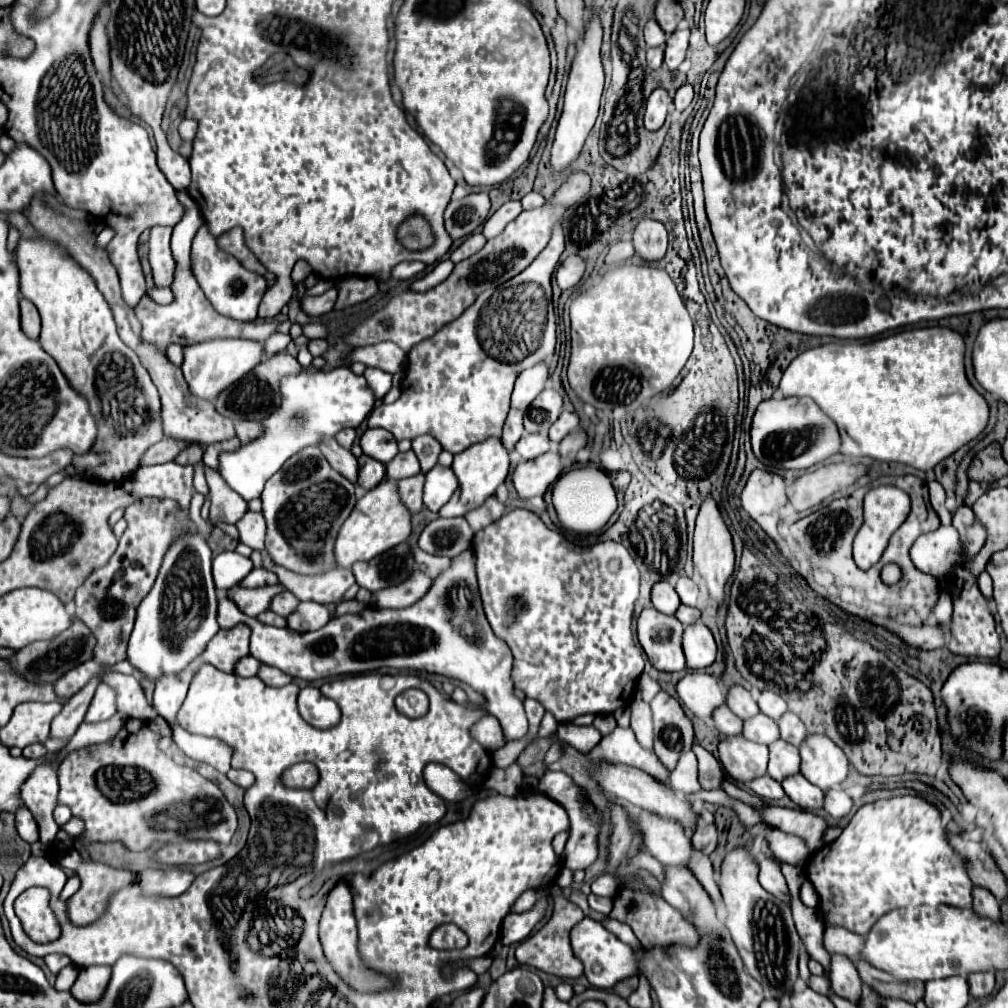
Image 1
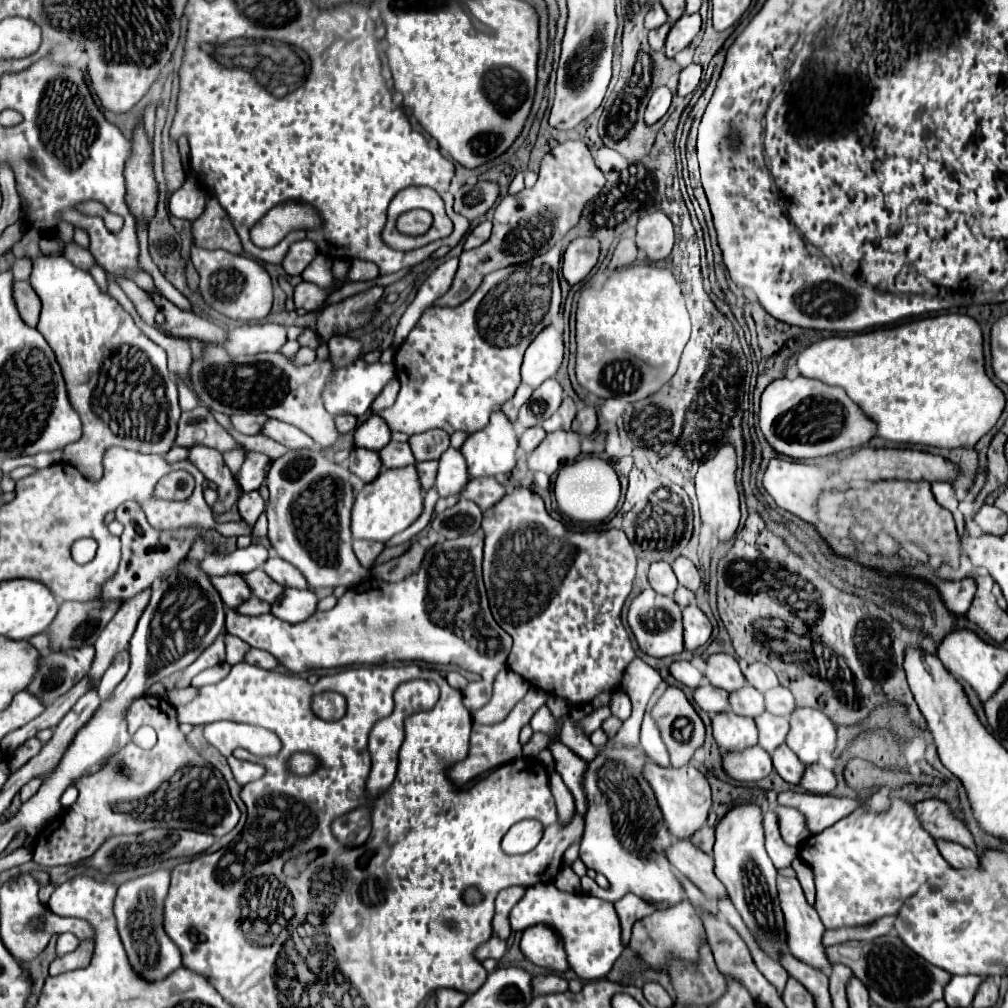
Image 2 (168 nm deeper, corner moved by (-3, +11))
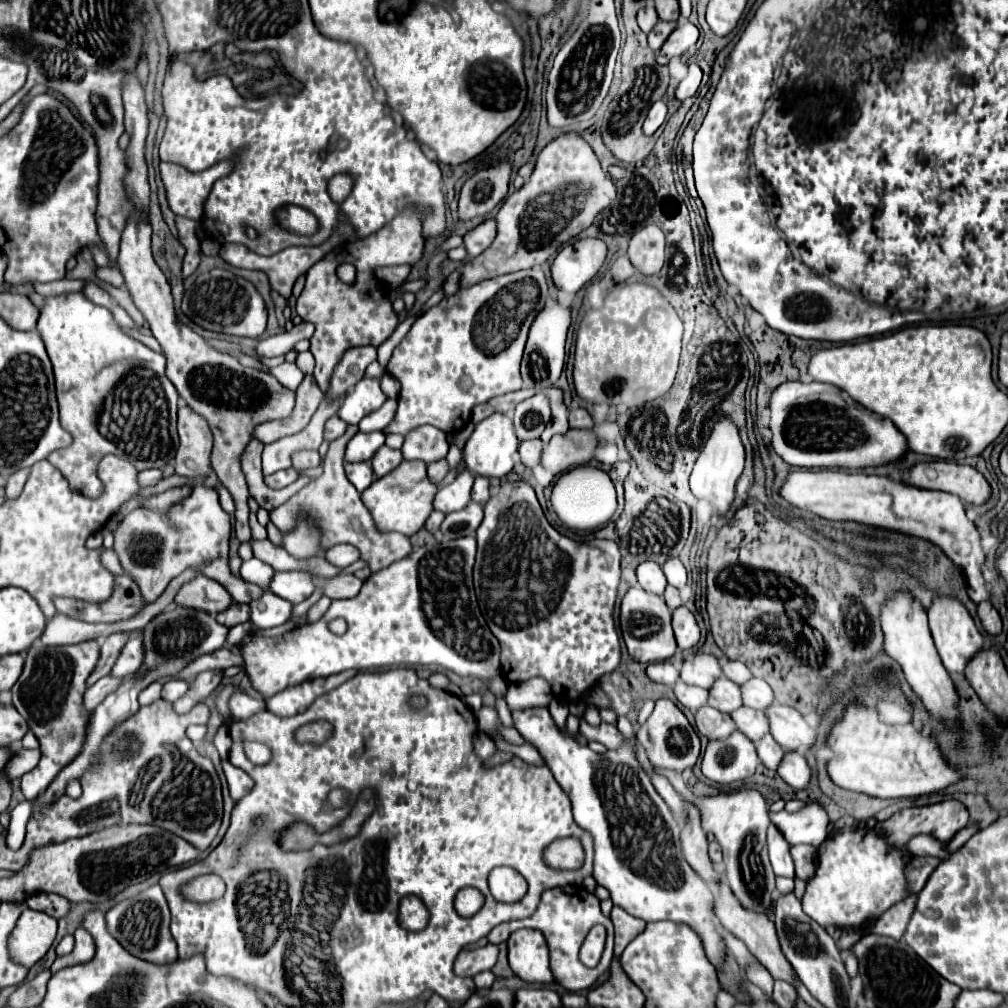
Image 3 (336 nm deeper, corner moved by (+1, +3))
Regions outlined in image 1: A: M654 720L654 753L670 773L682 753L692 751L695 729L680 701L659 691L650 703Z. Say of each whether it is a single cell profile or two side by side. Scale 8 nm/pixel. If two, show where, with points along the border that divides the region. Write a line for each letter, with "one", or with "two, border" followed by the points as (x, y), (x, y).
A: one

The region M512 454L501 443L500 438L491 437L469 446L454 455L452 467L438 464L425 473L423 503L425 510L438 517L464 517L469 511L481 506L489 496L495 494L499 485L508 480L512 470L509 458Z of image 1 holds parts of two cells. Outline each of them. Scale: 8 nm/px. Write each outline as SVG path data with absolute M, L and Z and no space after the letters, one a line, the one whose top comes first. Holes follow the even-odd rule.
M491 437L481 443L469 446L463 452L454 455L452 469L458 479L457 490L449 499L449 502L441 507L438 517L464 517L469 511L481 506L489 496L495 494L499 485L508 480L512 470L512 464L509 468L509 458L512 454L501 443L500 438Z
M438 464L425 473L423 503L425 510L436 515L442 506L449 502L458 487L458 479L452 467Z

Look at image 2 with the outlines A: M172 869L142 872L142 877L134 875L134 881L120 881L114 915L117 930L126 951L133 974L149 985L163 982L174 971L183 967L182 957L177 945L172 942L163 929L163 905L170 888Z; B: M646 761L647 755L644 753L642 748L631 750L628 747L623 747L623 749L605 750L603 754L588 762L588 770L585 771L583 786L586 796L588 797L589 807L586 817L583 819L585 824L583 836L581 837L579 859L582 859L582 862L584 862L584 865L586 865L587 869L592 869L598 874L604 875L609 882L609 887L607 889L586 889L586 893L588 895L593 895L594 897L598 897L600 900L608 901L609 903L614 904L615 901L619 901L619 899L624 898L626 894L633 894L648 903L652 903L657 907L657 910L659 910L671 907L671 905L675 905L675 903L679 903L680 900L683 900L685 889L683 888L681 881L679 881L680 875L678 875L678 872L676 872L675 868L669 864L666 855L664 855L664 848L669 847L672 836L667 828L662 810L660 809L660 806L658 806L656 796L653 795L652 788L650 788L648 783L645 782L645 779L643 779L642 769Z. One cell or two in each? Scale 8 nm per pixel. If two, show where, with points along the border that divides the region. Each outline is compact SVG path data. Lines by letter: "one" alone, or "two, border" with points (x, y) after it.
A: one
B: one

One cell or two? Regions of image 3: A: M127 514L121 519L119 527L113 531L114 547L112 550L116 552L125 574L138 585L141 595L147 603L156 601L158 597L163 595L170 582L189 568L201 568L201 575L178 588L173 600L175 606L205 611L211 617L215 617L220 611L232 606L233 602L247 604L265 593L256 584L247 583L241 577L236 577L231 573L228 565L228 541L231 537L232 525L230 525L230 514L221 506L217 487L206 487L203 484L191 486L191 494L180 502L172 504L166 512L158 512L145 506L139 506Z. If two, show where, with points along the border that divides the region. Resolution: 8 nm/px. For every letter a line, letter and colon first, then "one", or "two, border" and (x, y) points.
A: two, border (201, 574), (217, 580), (225, 588), (233, 601)

